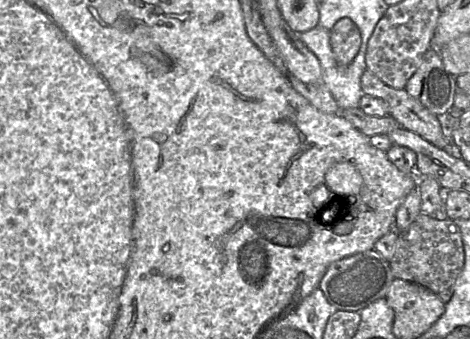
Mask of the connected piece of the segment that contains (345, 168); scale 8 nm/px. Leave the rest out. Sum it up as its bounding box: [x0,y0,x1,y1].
[325,162,363,196]

